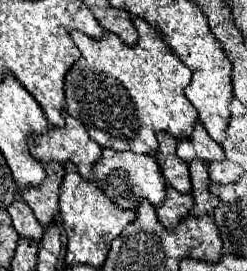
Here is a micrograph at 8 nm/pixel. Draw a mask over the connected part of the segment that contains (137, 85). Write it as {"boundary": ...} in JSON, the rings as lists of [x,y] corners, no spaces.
{"boundary":[[[134,17],[134,25],[136,25],[136,31],[138,31],[138,43],[136,43],[134,47],[126,47],[126,45],[120,41],[120,37],[116,37],[116,35],[112,35],[112,33],[104,35],[102,39],[92,39],[92,37],[84,35],[82,31],[72,31],[72,33],[70,33],[72,41],[78,45],[78,49],[80,49],[80,53],[82,53],[82,59],[78,59],[78,61],[74,63],[74,67],[72,67],[72,69],[68,71],[68,75],[66,75],[66,111],[68,111],[72,117],[76,117],[78,121],[82,121],[82,125],[84,125],[86,131],[88,131],[88,135],[90,135],[102,149],[110,147],[110,149],[114,149],[114,151],[134,151],[134,153],[144,153],[144,155],[156,155],[156,151],[158,151],[158,139],[156,139],[156,135],[158,135],[160,131],[164,131],[164,133],[168,133],[168,135],[172,135],[174,139],[180,141],[180,139],[186,139],[186,135],[190,135],[192,129],[194,129],[194,125],[198,123],[198,111],[194,111],[192,103],[190,103],[190,101],[186,99],[186,95],[184,95],[184,89],[190,85],[192,73],[188,71],[188,67],[186,67],[184,63],[178,61],[178,57],[168,49],[168,45],[162,41],[160,33],[158,33],[148,21],[144,21],[144,19],[140,19],[140,17]]]}

